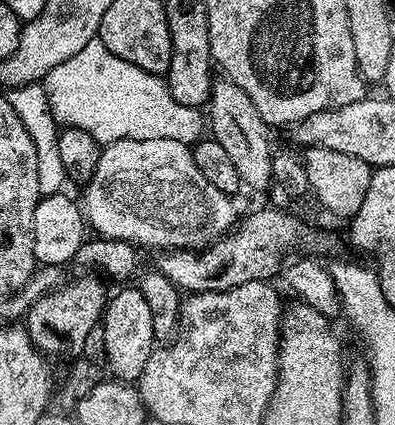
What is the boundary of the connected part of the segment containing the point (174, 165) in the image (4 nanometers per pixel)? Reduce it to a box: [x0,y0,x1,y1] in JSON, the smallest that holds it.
[80,138,240,250]

